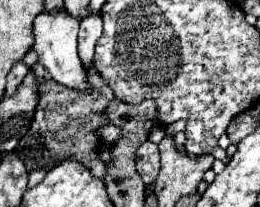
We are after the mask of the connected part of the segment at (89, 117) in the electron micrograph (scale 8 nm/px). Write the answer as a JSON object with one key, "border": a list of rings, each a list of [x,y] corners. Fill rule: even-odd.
{"border":[[[34,64],[30,68],[36,76],[36,84],[38,84],[38,106],[30,124],[30,130],[24,134],[24,138],[20,138],[18,146],[16,146],[16,156],[22,158],[22,162],[26,164],[28,170],[38,170],[38,168],[52,168],[64,160],[78,160],[82,162],[94,178],[102,178],[104,176],[104,162],[96,156],[98,150],[98,128],[108,124],[108,120],[104,120],[100,114],[104,112],[106,104],[110,104],[110,100],[114,98],[114,92],[110,90],[110,86],[104,82],[104,76],[100,76],[100,72],[96,70],[94,64],[86,66],[86,78],[90,88],[88,90],[72,90],[64,84],[58,84],[44,66]]]}

